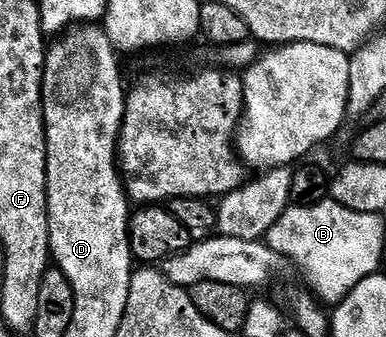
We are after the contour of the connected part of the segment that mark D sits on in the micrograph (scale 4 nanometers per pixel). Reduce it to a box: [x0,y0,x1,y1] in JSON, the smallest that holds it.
[43,26,135,310]

